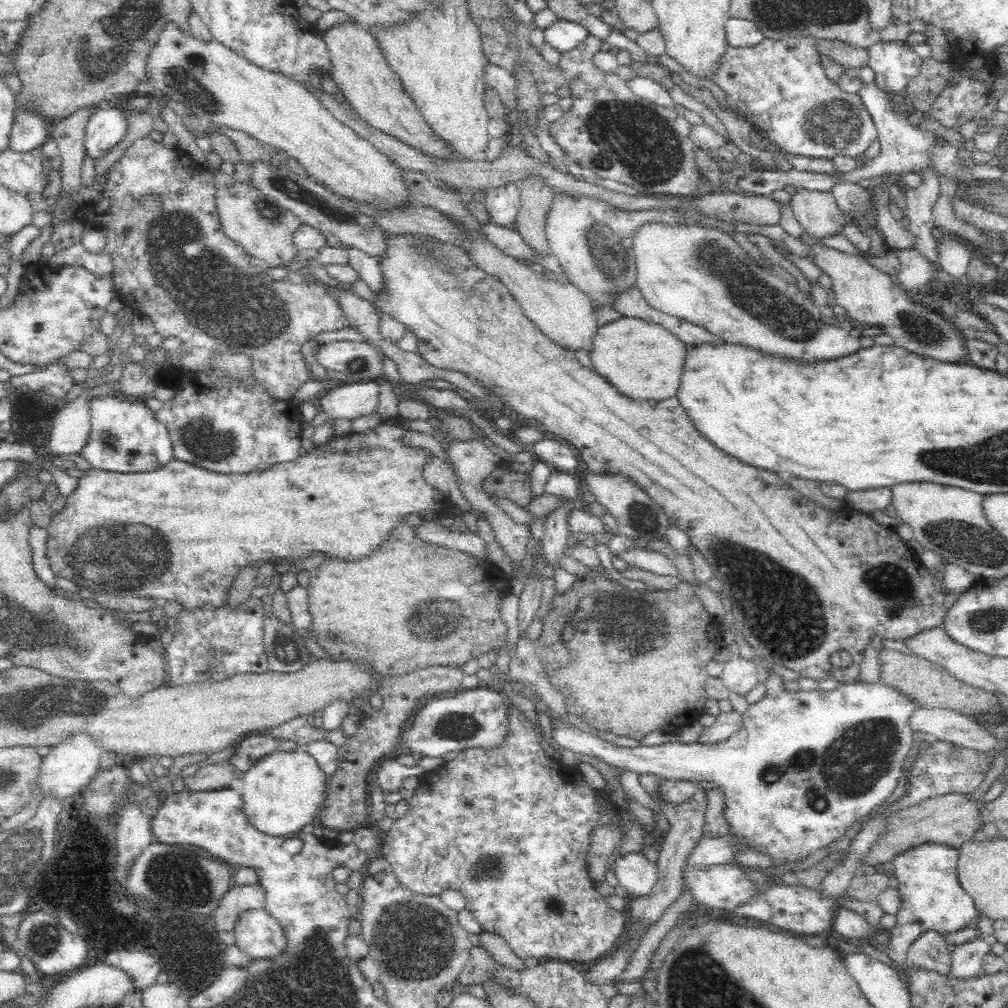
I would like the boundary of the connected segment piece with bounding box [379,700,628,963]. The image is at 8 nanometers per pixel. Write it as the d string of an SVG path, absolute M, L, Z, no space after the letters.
M514 701L509 702L509 720L511 720L511 730L506 745L496 751L484 751L481 749L467 749L459 751L454 760L443 762L422 778L420 789L416 796L408 798L408 810L404 816L395 819L386 831L384 846L379 848L379 856L384 857L393 868L398 882L406 889L418 895L439 896L444 890L456 890L464 896L466 900L465 908L472 912L472 916L478 920L478 924L484 932L498 934L506 944L514 951L516 956L523 960L526 958L537 958L539 960L560 960L572 962L588 962L600 960L616 951L626 938L628 929L628 916L625 911L617 911L606 903L605 897L594 888L594 881L589 877L586 856L589 852L590 834L592 827L598 821L604 823L614 823L622 825L620 812L612 810L612 816L607 816L597 808L595 804L596 789L584 782L584 778L576 766L570 766L546 756L535 725L520 712Z

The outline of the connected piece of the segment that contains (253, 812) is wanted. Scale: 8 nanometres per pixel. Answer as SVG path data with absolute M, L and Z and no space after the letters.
M303 747L295 752L275 753L262 758L259 764L243 774L238 787L244 816L256 830L268 837L293 837L295 832L301 831L306 824L316 823L317 814L324 802L327 780L326 775L318 769L316 760L308 755Z

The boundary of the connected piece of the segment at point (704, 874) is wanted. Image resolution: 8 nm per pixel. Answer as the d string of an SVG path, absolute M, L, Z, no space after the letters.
M688 863L683 865L681 881L683 890L689 894L691 900L704 904L711 911L735 909L760 893L755 892L755 888L751 886L738 864L696 865L696 863Z

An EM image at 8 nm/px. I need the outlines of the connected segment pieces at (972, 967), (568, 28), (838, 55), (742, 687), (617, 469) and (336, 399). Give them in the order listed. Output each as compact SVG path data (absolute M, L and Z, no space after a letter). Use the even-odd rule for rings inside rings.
M976 935L951 950L952 968L950 974L956 978L978 977L986 954L991 952L991 945L983 935Z
M558 19L552 26L544 30L545 43L555 48L560 53L570 51L584 43L589 38L589 31L584 26Z
M820 39L818 50L822 56L834 60L844 69L855 68L859 71L868 65L868 53L865 48L856 48L839 40Z
M736 655L723 665L719 677L732 694L745 696L758 682L756 668L754 661Z
M418 235L393 237L387 240L387 244L387 258L380 263L384 272L387 292L382 297L377 297L374 303L376 310L381 310L384 314L388 314L394 320L402 323L406 330L414 332L417 340L417 353L429 364L437 368L464 372L467 376L472 376L482 381L482 383L492 387L502 397L502 401L506 403L510 413L520 413L525 417L542 421L542 425L546 427L549 435L578 448L584 462L587 464L587 472L596 474L596 476L621 476L627 478L640 490L643 490L648 497L652 498L652 501L656 502L664 510L669 521L676 528L680 528L682 532L688 534L691 546L711 566L715 580L721 585L722 594L730 600L731 611L737 629L744 636L744 640L750 644L752 650L762 654L768 664L784 666L784 668L789 668L804 678L812 678L812 680L817 682L825 678L834 678L840 683L850 684L856 682L859 664L863 661L864 652L866 652L868 644L874 638L899 640L906 643L910 638L914 638L918 634L926 632L926 630L932 630L943 625L946 612L944 608L946 595L943 591L941 578L924 570L916 554L906 546L906 542L900 539L895 529L876 523L871 515L856 512L856 510L848 512L846 520L844 520L844 516L840 518L840 516L834 516L830 512L820 510L816 502L796 491L796 488L790 488L784 475L743 463L740 459L726 454L712 444L708 437L700 433L696 425L694 425L694 421L688 417L688 413L686 413L678 397L666 398L660 401L636 400L621 393L605 378L583 366L576 358L574 352L558 346L547 336L544 336L536 328L536 325L524 316L522 309L520 309L520 306L518 306L516 300L501 280L476 267L469 260L467 252L456 249L446 243L431 244L428 237L420 237ZM418 246L429 246L433 250L437 250L441 260L438 261L436 259L436 262L433 262L424 258L424 255L418 253ZM838 652L846 652L852 658L849 666L836 668L832 664L832 656L838 654Z
M380 379L372 381L351 380L319 395L322 410L328 420L346 418L349 420L366 416L378 408Z

